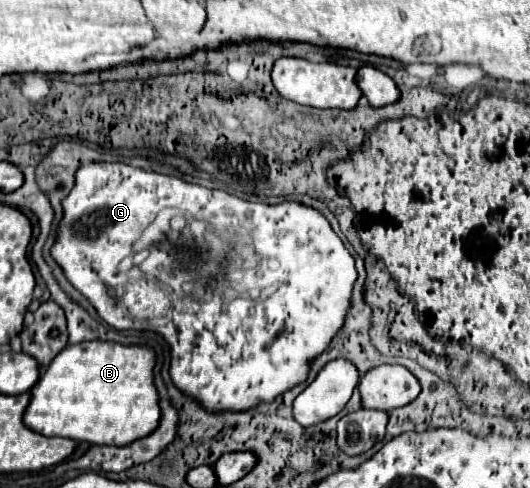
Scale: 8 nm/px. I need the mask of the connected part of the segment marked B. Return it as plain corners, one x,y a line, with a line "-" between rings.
92,340
84,344
70,344
32,388
32,402
26,410
24,422
30,430
44,436
66,436
90,444
126,446
138,438
152,434
160,424
160,396
154,386
156,354
146,344
118,344

